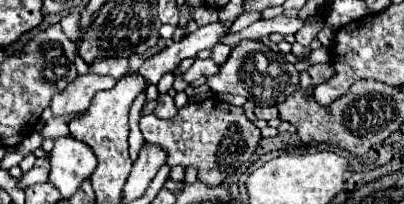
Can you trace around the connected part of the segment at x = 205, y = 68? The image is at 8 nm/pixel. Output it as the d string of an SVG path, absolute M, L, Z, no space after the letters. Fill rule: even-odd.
M195 59L195 63L185 71L185 75L183 75L183 79L187 81L187 83L193 83L193 81L197 81L199 77L209 77L209 75L213 75L213 73L217 73L219 71L219 67L215 65L215 61L213 59Z

